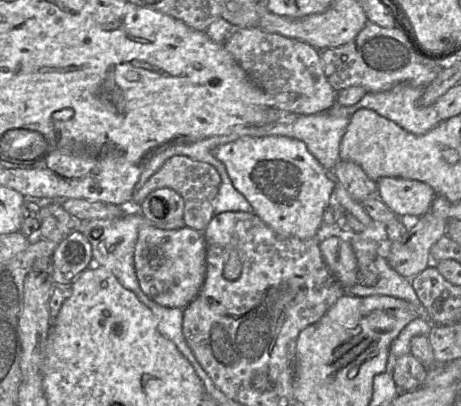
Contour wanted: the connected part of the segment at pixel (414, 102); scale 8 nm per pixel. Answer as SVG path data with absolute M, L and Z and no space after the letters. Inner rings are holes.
M398 84L387 91L367 93L358 103L352 106L345 107L335 103L335 105L326 112L329 112L333 116L351 118L353 114L361 108L371 109L379 115L395 122L406 131L420 136L426 134L441 122L433 105L423 106L420 104L424 89L425 87Z

